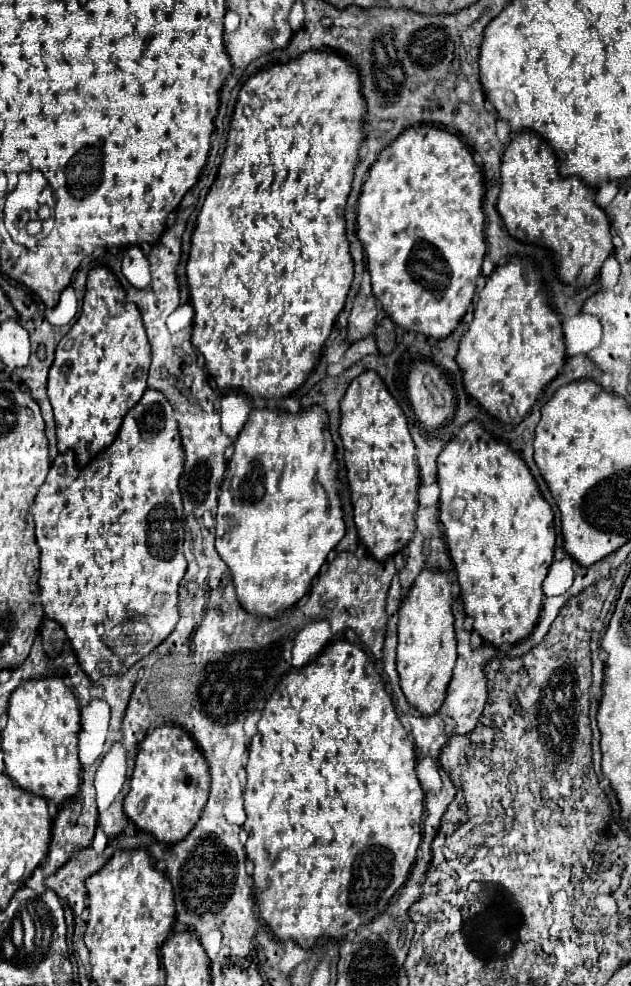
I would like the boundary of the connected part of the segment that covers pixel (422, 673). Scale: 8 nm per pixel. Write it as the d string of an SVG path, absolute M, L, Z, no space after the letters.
M424 566L408 594L398 604L398 674L400 686L420 714L434 714L444 702L446 686L456 662L452 582L448 572Z

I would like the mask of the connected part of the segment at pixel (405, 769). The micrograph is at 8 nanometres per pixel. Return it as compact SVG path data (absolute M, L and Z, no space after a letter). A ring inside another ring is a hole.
M336 638L310 664L298 670L288 670L280 678L280 682L276 684L274 692L270 694L270 698L266 700L260 712L258 732L254 734L250 742L250 758L246 764L246 772L248 772L248 784L244 790L244 810L248 818L242 826L248 834L246 854L254 864L252 878L254 878L256 896L260 902L258 904L260 916L264 918L268 926L274 928L276 938L282 942L292 938L302 948L308 948L322 936L342 938L348 932L356 930L362 922L370 922L374 916L384 912L390 898L406 882L408 870L416 858L416 848L422 836L420 822L424 816L424 792L416 778L416 750L412 740L408 738L406 728L398 720L394 698L386 690L386 680L382 678L380 672L376 672L374 662L360 648L358 642Z

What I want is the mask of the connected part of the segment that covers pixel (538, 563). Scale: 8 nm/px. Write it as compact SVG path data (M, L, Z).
M470 420L438 456L438 486L440 522L456 566L466 614L474 620L474 630L492 646L516 644L528 638L540 614L544 598L542 582L552 564L556 542L554 512L544 500L530 468L518 452L498 442L478 420Z

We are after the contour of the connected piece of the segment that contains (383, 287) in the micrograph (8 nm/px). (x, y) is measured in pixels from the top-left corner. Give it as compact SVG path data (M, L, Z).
M418 124L418 126L408 126L392 144L388 144L378 160L374 162L368 180L362 186L362 194L358 200L358 238L364 244L364 254L366 254L366 268L372 276L372 288L376 300L382 304L384 312L402 328L408 332L420 332L424 336L432 338L446 338L456 324L462 320L464 312L472 304L474 292L476 292L476 280L480 276L482 260L486 254L486 244L484 244L484 210L482 210L482 200L484 200L484 178L482 178L482 168L474 162L472 150L468 144L462 142L462 138L446 128L438 128L432 124Z

